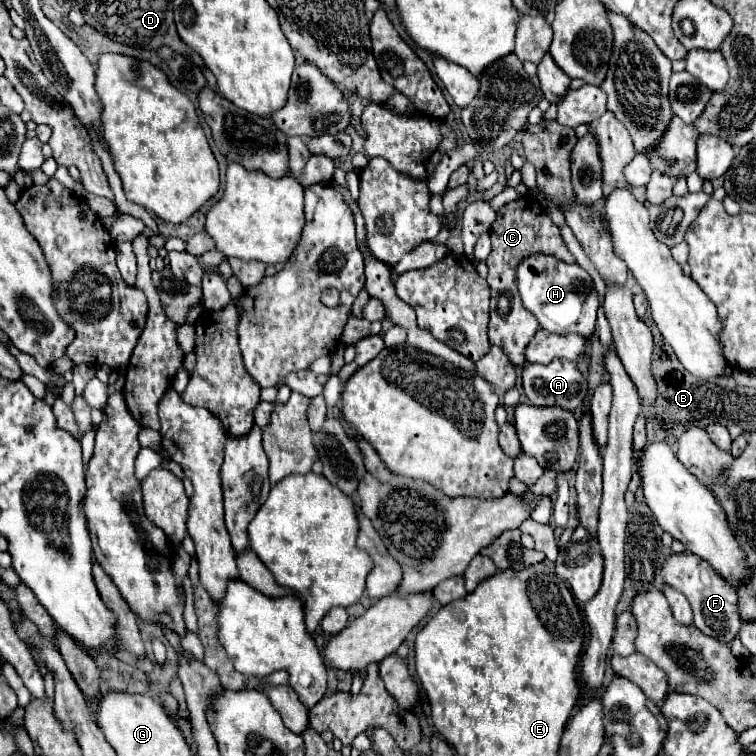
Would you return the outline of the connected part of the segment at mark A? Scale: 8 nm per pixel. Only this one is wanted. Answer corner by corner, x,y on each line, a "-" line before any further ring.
554,360
546,366
526,364
522,372
524,394
534,406
560,406
574,410
586,396
586,380
570,360

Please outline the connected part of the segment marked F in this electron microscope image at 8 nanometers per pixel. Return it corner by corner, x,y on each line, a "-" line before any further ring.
690,552
670,554
662,564
662,580
666,586
686,596
694,612
694,626
700,632
720,642
730,642
738,634
742,624
736,608
736,602
738,602
736,588
730,582
726,582
704,558
698,558
696,554
690,554

